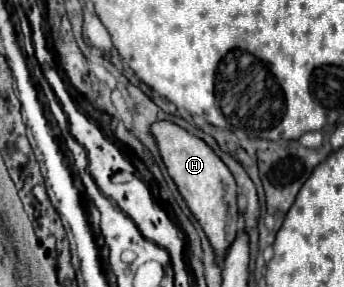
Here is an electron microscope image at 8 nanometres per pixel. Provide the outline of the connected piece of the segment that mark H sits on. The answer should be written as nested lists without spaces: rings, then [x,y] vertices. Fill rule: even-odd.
[[[170,121],[154,123],[152,135],[158,141],[160,155],[162,155],[162,161],[166,165],[170,177],[178,185],[178,191],[184,197],[186,205],[190,207],[192,215],[202,225],[210,245],[214,247],[216,261],[222,263],[224,257],[228,255],[230,245],[234,243],[238,227],[240,227],[238,187],[236,187],[236,181],[234,181],[232,173],[228,171],[228,167],[216,157],[216,153],[202,139],[186,133],[186,129],[178,127]],[[228,195],[230,195],[230,203],[228,203]],[[228,207],[230,207],[230,215],[228,215]]]

